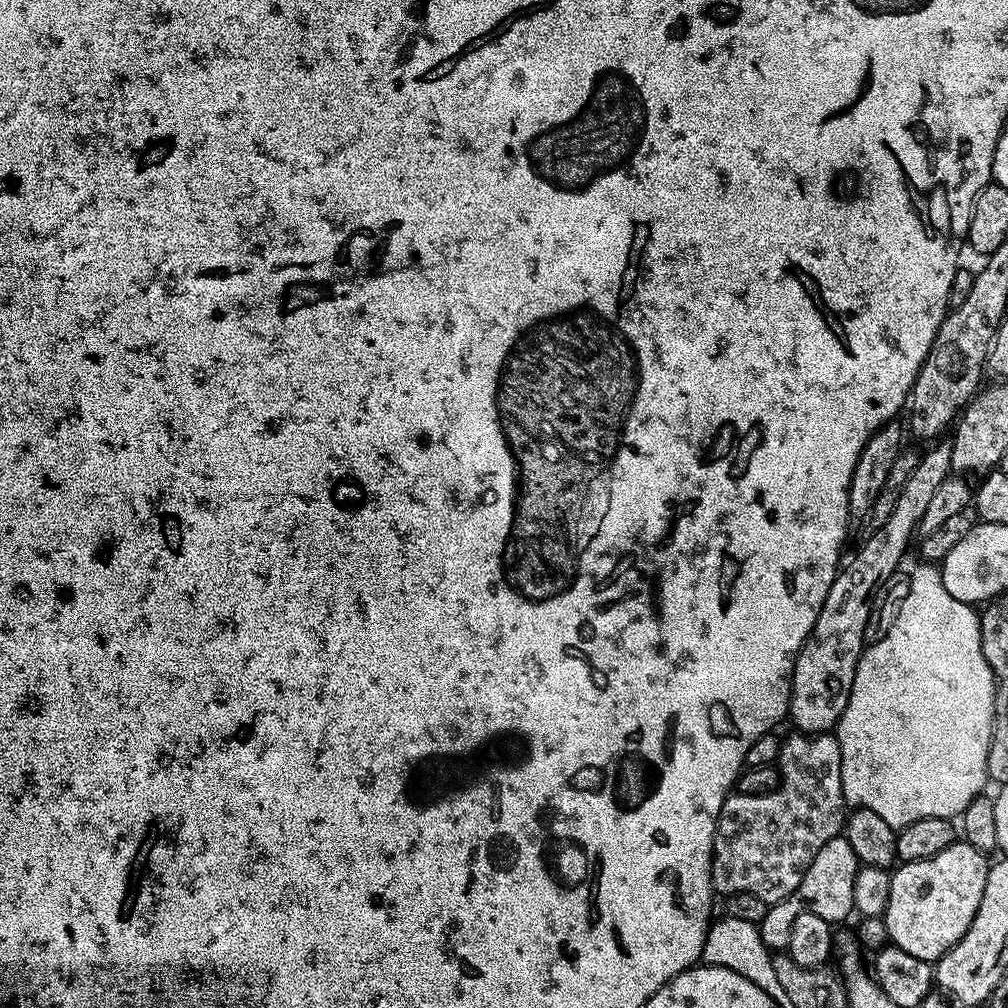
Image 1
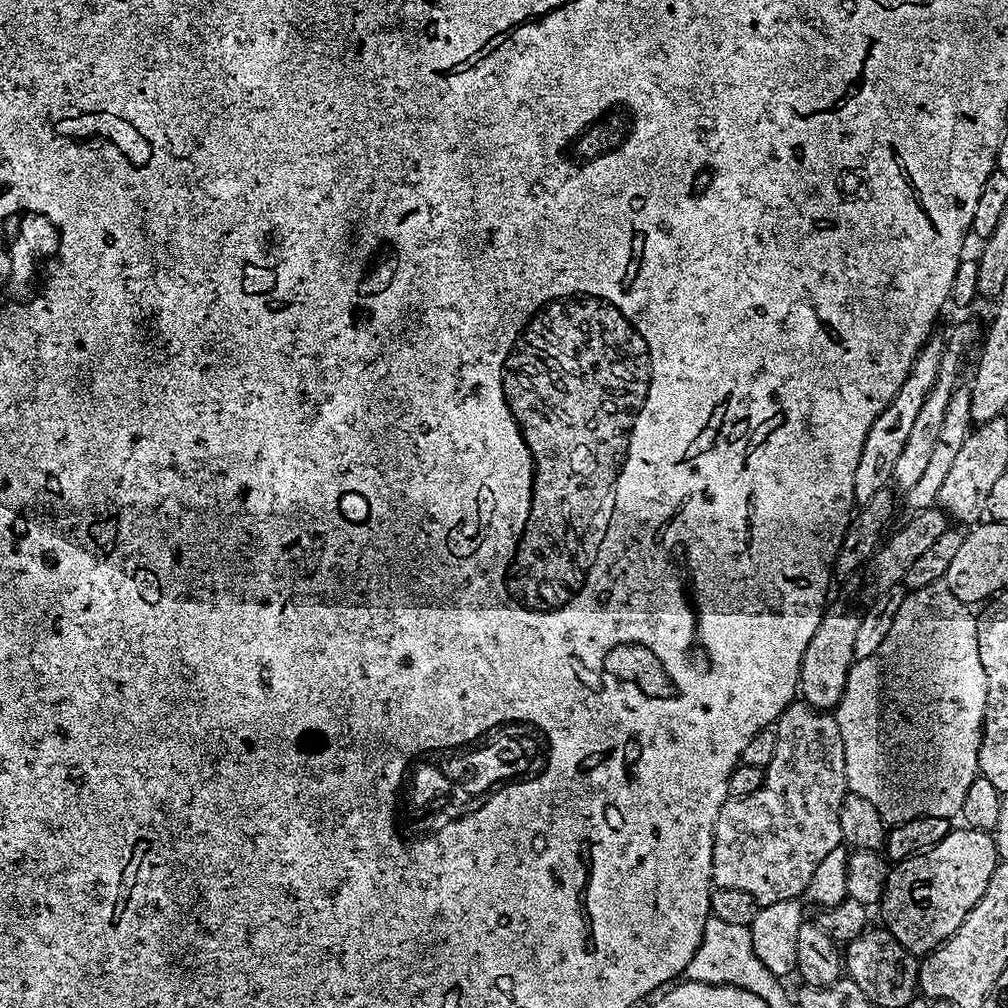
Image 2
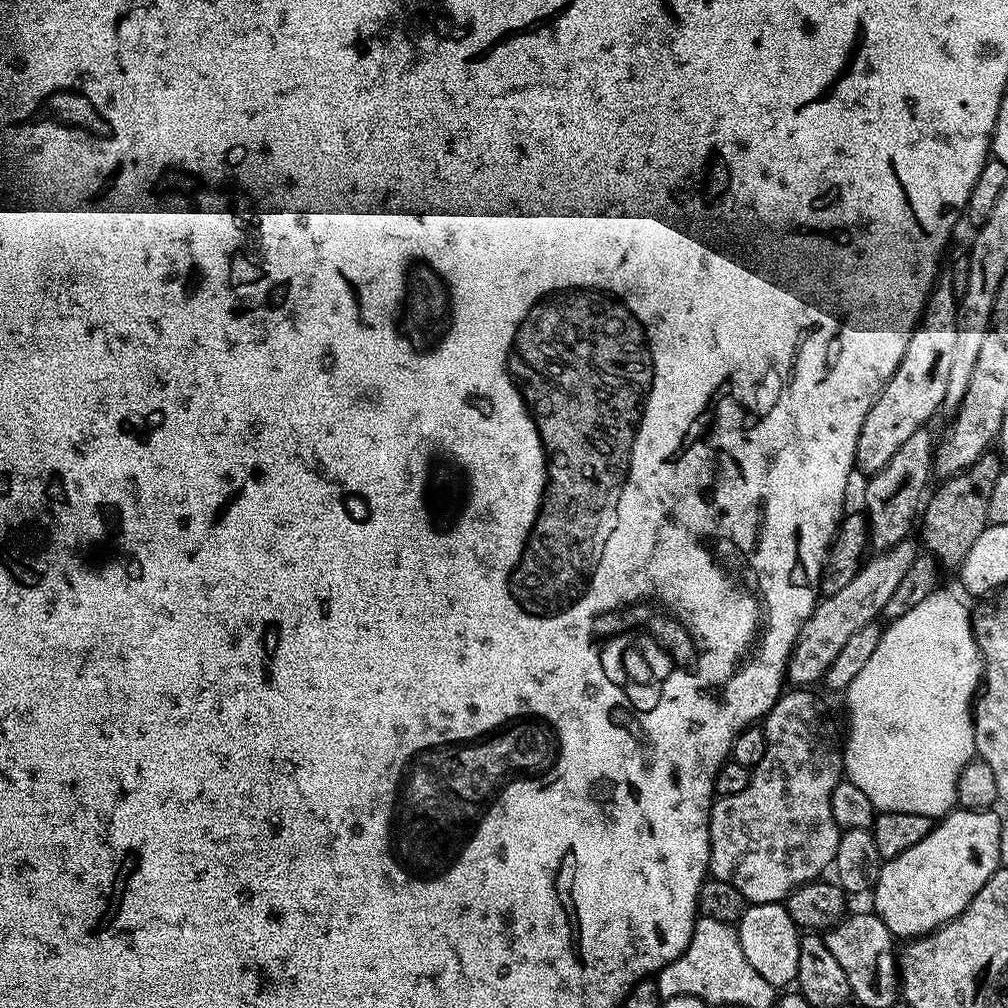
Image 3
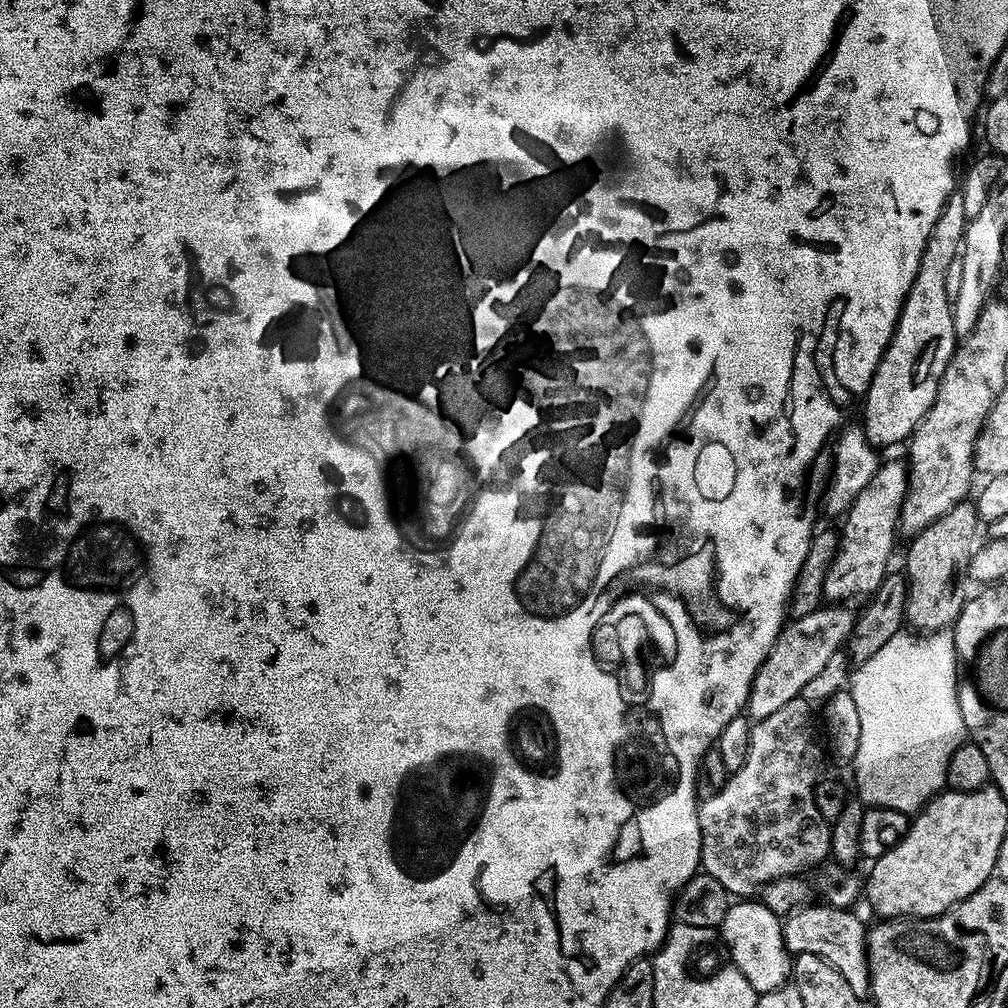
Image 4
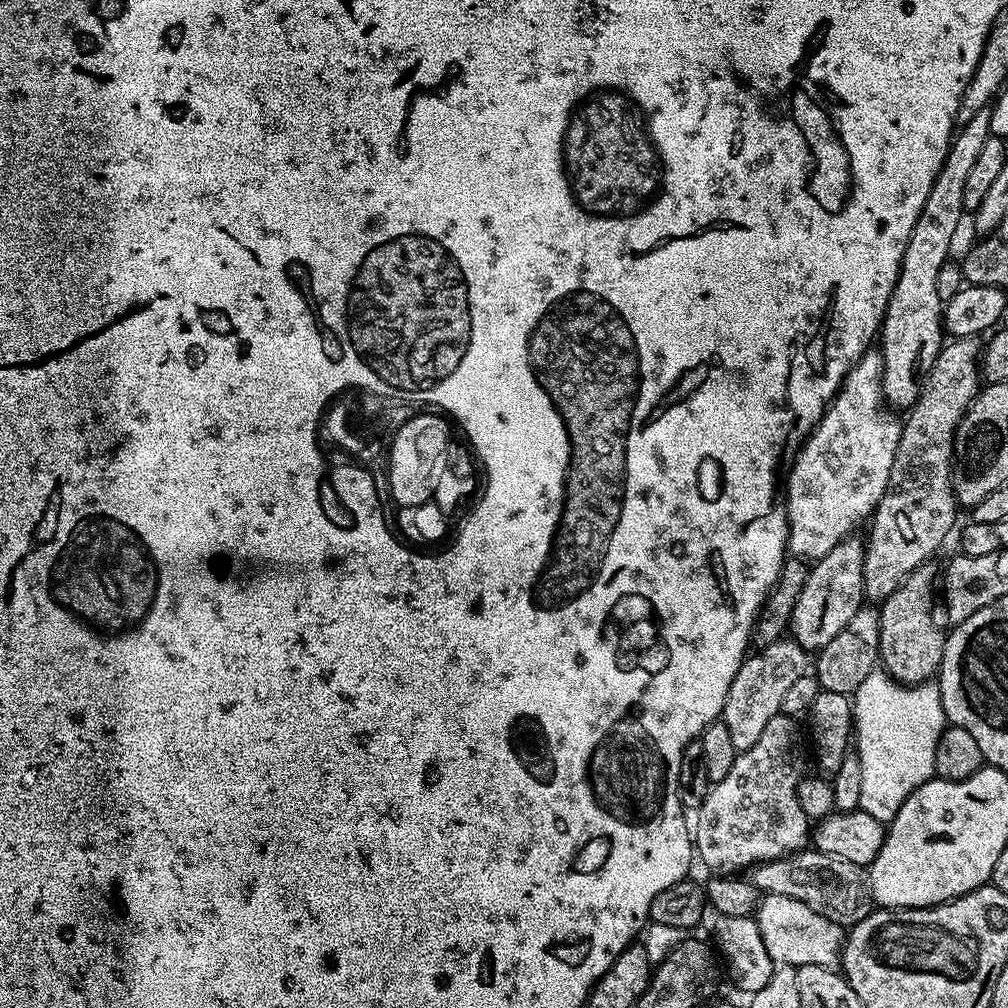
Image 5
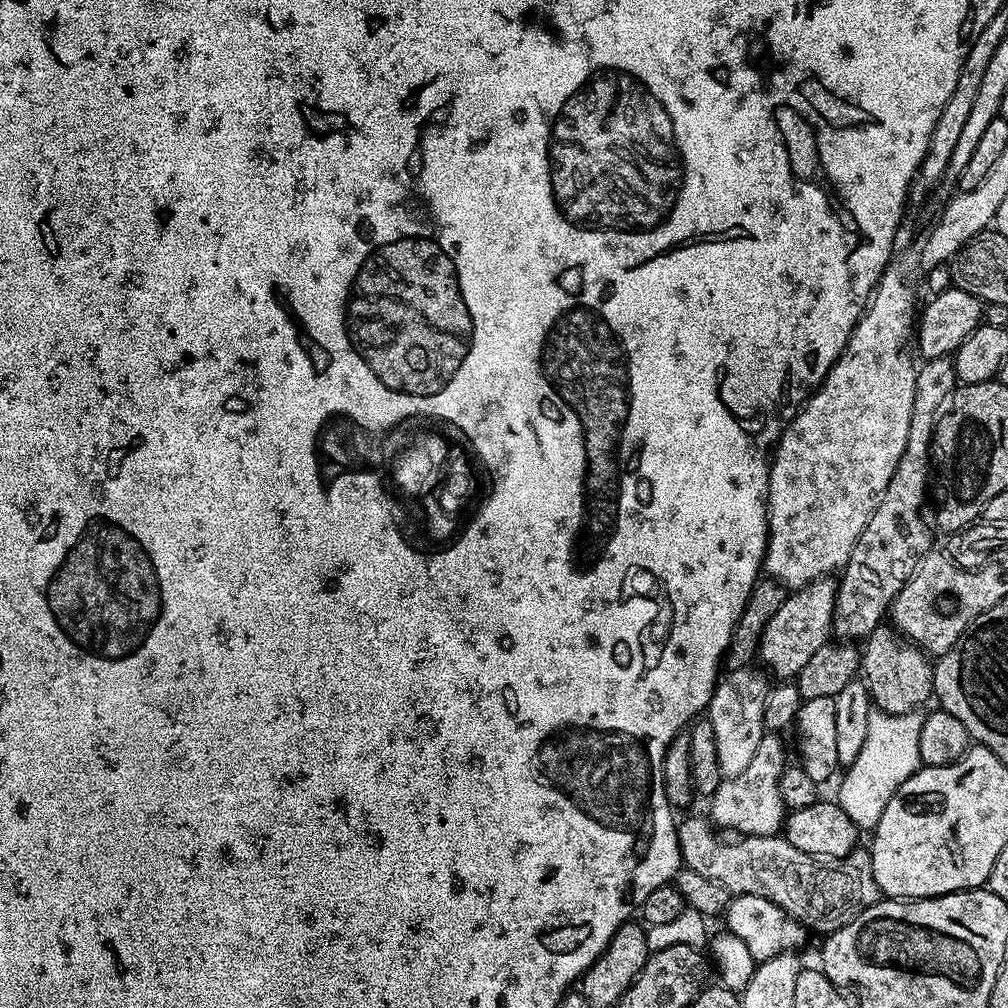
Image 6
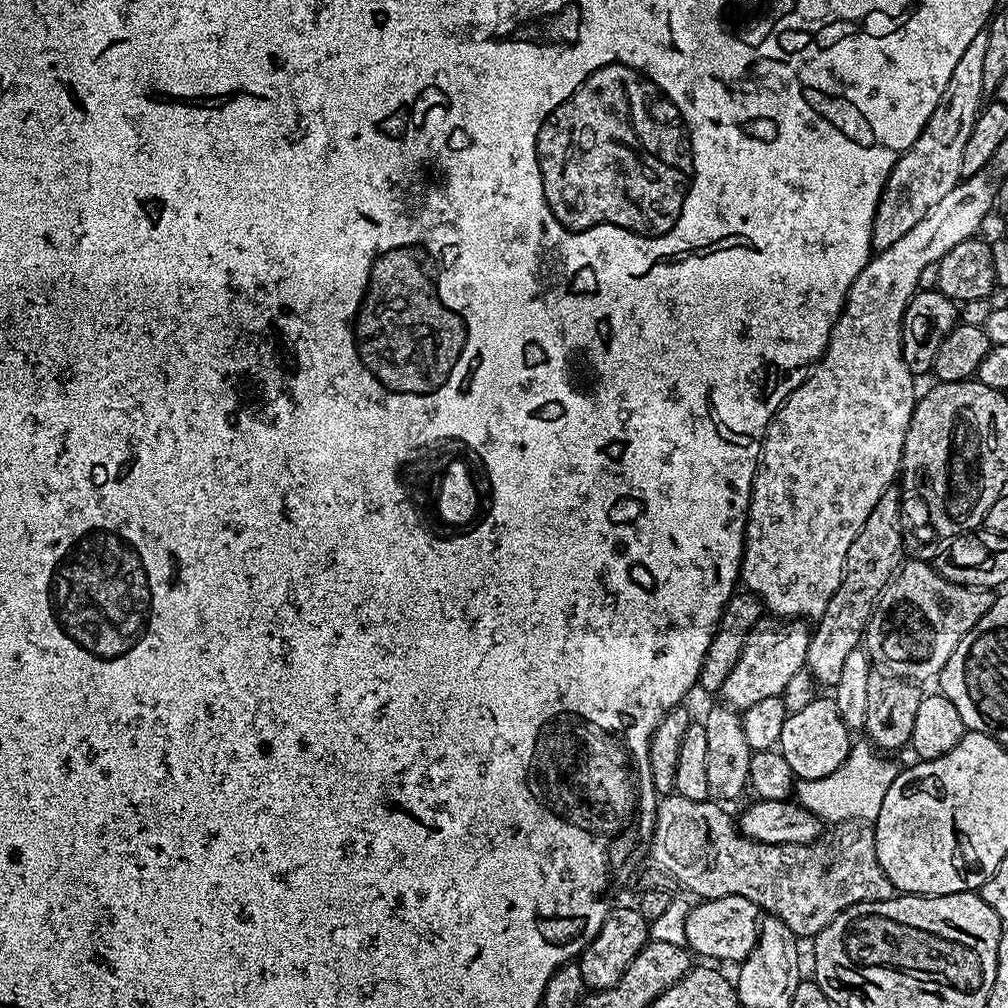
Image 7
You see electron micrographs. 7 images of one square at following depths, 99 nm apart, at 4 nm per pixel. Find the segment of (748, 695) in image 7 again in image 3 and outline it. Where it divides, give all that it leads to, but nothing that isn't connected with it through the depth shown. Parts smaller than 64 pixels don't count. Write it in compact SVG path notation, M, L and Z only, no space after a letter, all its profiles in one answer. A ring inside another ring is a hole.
M927 427L919 428L906 438L906 442L898 448L894 457L890 458L890 462L882 468L881 471L873 473L867 480L869 480L864 490L864 510L865 517L869 524L869 545L875 551L881 552L886 549L893 548L898 542L909 537L910 526L912 518L917 517L924 493L922 494L928 478L932 476L932 469L934 466L934 440L931 440L929 429Z

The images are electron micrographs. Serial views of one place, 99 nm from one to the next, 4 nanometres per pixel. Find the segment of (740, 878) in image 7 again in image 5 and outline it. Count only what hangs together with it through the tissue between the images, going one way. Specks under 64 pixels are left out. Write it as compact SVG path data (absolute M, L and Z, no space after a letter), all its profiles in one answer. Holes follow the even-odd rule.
M801 850L751 869L750 881L761 893L788 895L810 906L843 926L851 926L874 911L872 891L868 888L865 869L854 862L846 862L841 856L822 854L815 850Z

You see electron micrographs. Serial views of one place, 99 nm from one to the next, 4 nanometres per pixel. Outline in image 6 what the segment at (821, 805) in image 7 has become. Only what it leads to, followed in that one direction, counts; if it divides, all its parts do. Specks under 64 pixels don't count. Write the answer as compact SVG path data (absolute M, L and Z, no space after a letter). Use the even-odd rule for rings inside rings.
M879 710L869 714L866 742L851 765L843 773L844 781L840 784L838 803L846 814L861 830L874 830L878 826L878 818L882 818L882 810L886 810L886 802L894 798L898 786L906 782L914 773L920 771L920 750L918 740L922 734L924 716L916 712L907 712L905 716L891 716Z

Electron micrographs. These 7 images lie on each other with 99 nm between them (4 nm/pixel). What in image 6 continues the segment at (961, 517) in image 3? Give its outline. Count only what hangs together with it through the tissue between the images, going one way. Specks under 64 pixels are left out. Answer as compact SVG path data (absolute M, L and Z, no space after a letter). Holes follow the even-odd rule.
M878 627L863 641L862 679L868 685L872 704L891 716L905 716L907 712L916 712L928 699L933 699L933 667L933 661L895 627Z

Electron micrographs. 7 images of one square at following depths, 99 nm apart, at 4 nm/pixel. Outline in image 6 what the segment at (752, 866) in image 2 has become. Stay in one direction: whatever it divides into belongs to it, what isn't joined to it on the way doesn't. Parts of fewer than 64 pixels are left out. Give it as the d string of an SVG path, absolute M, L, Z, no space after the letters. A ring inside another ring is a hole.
M765 734L762 742L758 742L758 750L754 750L754 759L747 764L746 770L721 779L718 790L710 798L710 819L717 829L741 836L775 836L783 829L786 809L782 802L780 779L790 760L780 739L779 735Z

